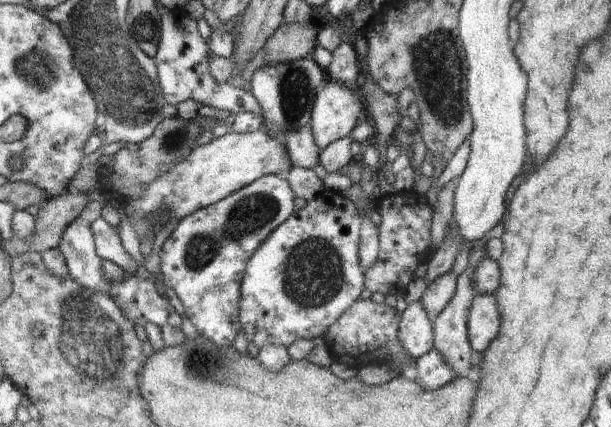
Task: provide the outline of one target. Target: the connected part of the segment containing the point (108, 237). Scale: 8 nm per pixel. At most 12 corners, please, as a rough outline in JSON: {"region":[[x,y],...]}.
{"region":[[103,217],[90,229],[97,256],[129,274],[141,266],[123,249],[118,229]]}

